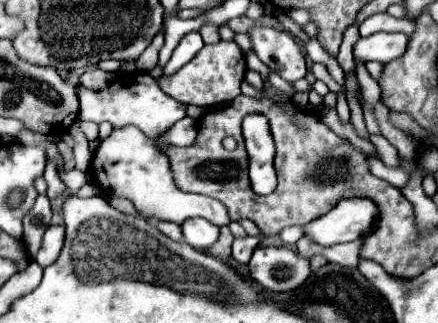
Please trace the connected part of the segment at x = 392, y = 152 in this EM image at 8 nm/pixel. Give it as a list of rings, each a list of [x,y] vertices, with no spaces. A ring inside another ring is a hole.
[[[370,135],[369,139],[376,146],[379,158],[386,163],[386,167],[400,167],[398,151],[382,135]]]

